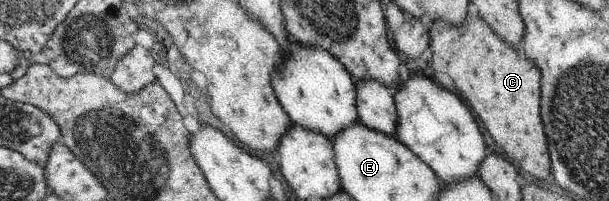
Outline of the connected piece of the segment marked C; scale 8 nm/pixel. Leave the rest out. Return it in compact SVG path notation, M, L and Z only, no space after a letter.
M466 16L460 26L434 20L429 30L428 47L434 72L446 74L454 80L454 88L466 96L464 102L472 114L480 118L496 146L502 146L504 154L508 156L507 161L518 164L518 168L528 172L541 184L548 182L551 179L548 176L550 160L538 116L538 68L534 68L534 64L530 64L526 58L520 58L516 50L494 36L494 32L479 16Z

